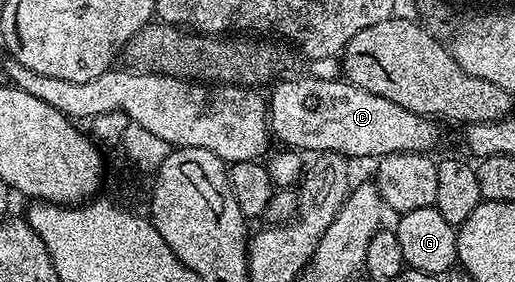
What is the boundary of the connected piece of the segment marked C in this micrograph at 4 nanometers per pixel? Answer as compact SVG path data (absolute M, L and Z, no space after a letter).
M342 78L285 79L270 88L269 118L274 138L288 148L303 153L332 151L356 161L398 151L427 153L439 143L440 124L434 118L401 109L401 105L393 105L393 101L385 101L385 97L354 87Z

